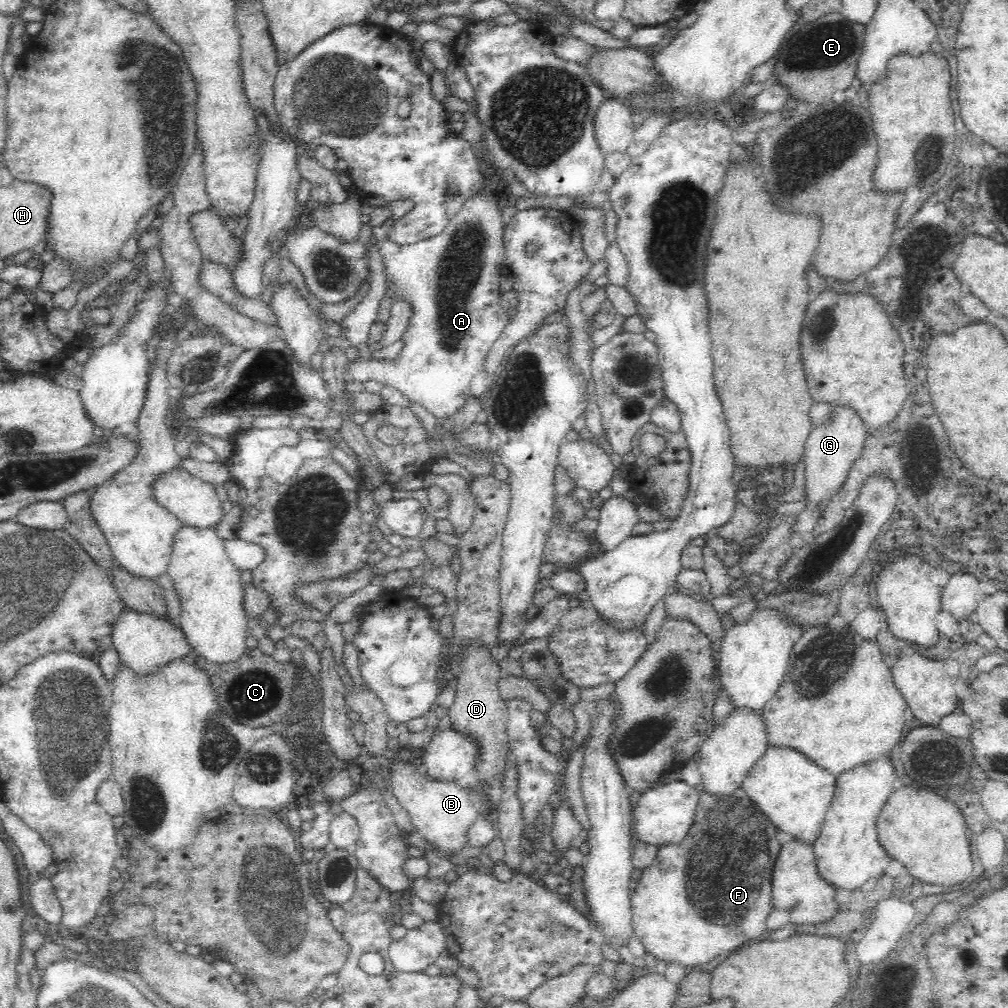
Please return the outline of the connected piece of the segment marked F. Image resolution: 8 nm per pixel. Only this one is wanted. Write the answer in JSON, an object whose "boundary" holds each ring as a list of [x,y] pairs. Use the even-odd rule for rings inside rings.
{"boundary":[[[702,780],[694,787],[698,793],[698,802],[694,811],[693,821],[686,836],[683,836],[682,840],[677,843],[665,844],[659,848],[655,859],[641,870],[638,884],[629,896],[631,899],[632,936],[639,939],[644,946],[644,950],[650,952],[658,960],[666,963],[678,962],[678,964],[685,966],[687,970],[700,965],[704,966],[704,964],[710,963],[721,954],[729,954],[739,946],[754,941],[764,934],[766,918],[768,918],[772,908],[772,872],[781,850],[780,840],[778,840],[780,828],[770,820],[770,816],[760,809],[760,805],[752,801],[752,798],[748,797],[748,795],[736,796],[734,791],[725,795],[706,791]]]}

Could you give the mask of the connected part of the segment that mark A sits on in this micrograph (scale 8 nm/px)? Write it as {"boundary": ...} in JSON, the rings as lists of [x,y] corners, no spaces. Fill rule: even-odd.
{"boundary":[[[478,189],[460,205],[452,220],[443,232],[424,238],[414,244],[396,244],[388,237],[388,228],[395,222],[394,217],[384,219],[382,224],[372,226],[372,235],[377,239],[382,259],[384,259],[386,278],[392,280],[394,293],[392,300],[406,297],[414,303],[414,316],[410,318],[402,351],[394,361],[378,360],[361,362],[356,358],[348,364],[348,378],[359,382],[377,381],[383,386],[394,386],[408,400],[416,402],[438,420],[450,416],[470,394],[473,379],[484,369],[486,356],[498,340],[510,315],[500,305],[500,270],[505,268],[506,244],[503,240],[504,222],[498,202],[498,194],[482,192]]]}

